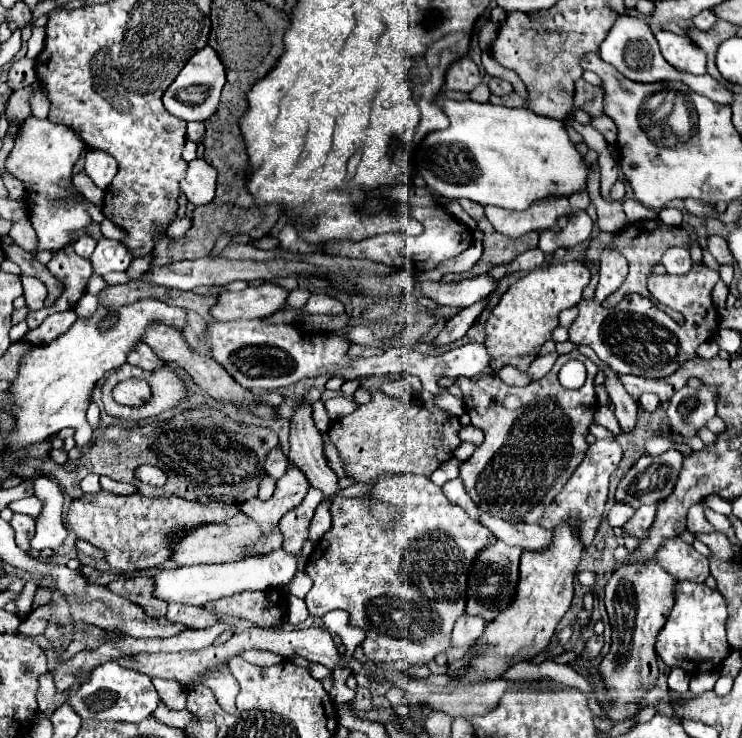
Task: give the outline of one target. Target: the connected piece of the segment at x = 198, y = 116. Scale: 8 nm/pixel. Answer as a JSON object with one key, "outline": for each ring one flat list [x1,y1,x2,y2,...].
{"outline":[[205,46,201,52,197,52,195,56,189,58,185,68,175,78,175,82,167,88,167,92,163,96,163,104,173,116,179,116,187,122,191,122,191,120,205,122,207,118,211,118,217,112,223,84,225,84,225,68,221,64,217,52,211,46]]}

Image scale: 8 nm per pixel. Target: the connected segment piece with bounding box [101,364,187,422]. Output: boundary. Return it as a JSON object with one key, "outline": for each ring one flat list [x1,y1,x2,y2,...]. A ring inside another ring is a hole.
{"outline":[[123,364,119,368,113,370,113,374,105,380,103,388,103,406,105,406,105,412,111,414,113,418,121,418,121,420,129,420,129,422,141,422,145,418,151,418,151,416,159,416,161,412,165,410,173,410,175,406,179,406,183,400,185,400,185,394,187,394,187,384,177,376,175,370,169,368,169,364,163,364,159,370,153,370,153,372,145,372,143,368,133,368,131,364],[125,376,141,376,145,378,149,384,151,384,151,390,153,390,153,396,151,396,151,404,145,404,143,408,125,408,121,404,115,404,115,400,111,398,111,390,115,384,119,384,121,380,125,380]]}

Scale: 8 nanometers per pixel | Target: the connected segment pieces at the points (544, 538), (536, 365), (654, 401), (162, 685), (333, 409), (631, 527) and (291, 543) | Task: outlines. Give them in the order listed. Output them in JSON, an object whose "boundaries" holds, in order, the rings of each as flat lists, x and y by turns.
{"boundaries":[[[479,508,479,522,483,526,487,526,497,540,503,540,509,546,537,550,537,548,545,548,545,544,549,544,549,532,545,528,541,528,539,524,507,522,481,508]],[[549,352,549,354,545,354,545,356,537,358,537,360,533,360,533,364,527,368,527,376,531,378,531,382,541,380,541,378,553,368,555,360,557,360,557,352]],[[653,393,643,394,640,397,639,402,640,402,642,408,648,412,655,411,657,409,657,407,660,405,659,397]],[[153,678,153,684,161,696,161,702,171,708,171,710,183,710,185,702,187,702,187,692,185,688,173,684,173,680,161,680,161,678]],[[343,396,331,398,325,402,325,410,331,420,341,420,341,418,349,416,355,408,357,408,357,404,351,398,343,398]],[[643,504,643,506,637,508,635,514,625,522,625,528,627,528,629,532,633,532,637,538,641,538,641,536,647,534,649,526,653,524,655,514,657,514,657,506,655,506,655,504,649,504,649,506]],[[309,488,307,496,303,498,303,502,289,510,281,520,281,532,285,536,285,544,283,544,283,550,287,552,293,552,293,554,299,554,305,540,307,540,307,528,311,524,311,518,317,510,317,506,321,504,323,500,323,492,317,490,317,488]]]}

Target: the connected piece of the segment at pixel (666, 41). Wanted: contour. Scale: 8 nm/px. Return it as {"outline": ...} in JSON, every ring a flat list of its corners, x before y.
{"outline":[[667,30,655,32,655,38,661,46,663,58,677,70,681,72,691,72,691,74,705,74,705,54,703,50,693,44,687,36,677,36]]}

